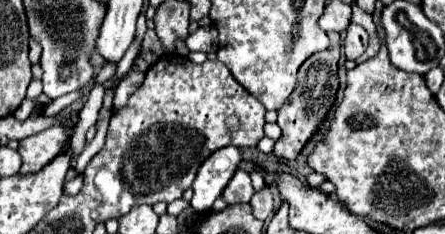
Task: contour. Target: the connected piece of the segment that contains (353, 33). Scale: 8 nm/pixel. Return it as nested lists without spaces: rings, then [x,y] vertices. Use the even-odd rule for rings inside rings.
[[[350,23],[348,25],[348,35],[344,39],[344,53],[346,53],[346,59],[356,59],[360,57],[368,47],[368,31],[360,25],[354,25]]]

